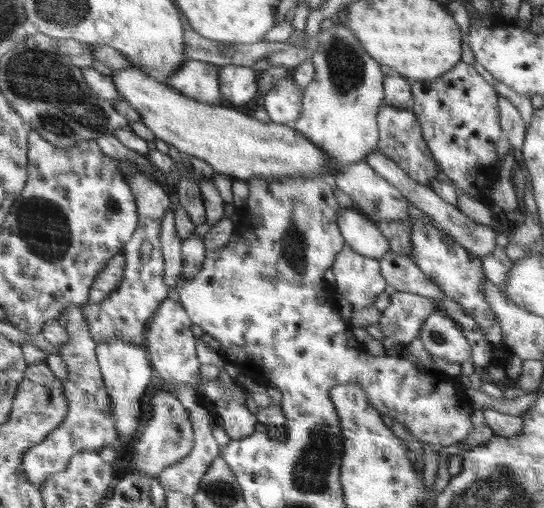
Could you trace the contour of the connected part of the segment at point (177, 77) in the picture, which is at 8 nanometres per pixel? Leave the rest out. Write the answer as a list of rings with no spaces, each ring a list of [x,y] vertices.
[[[185,60],[177,70],[169,74],[169,80],[165,82],[193,100],[219,104],[221,103],[219,74],[217,65],[197,60]]]

